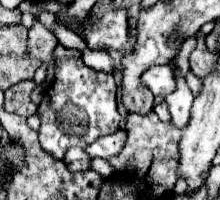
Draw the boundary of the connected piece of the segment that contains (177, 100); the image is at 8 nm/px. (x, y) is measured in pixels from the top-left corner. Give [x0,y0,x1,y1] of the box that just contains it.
[164,69,194,129]

